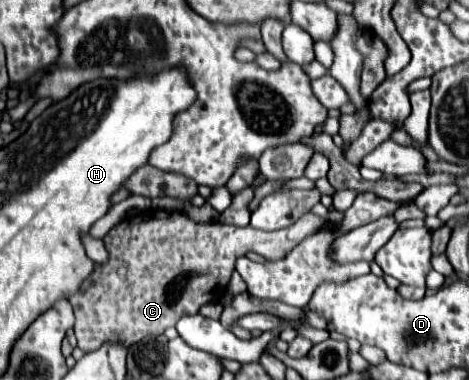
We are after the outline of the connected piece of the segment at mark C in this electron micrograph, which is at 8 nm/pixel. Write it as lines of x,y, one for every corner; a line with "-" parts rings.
143,210
133,216
127,216
125,220
115,224
105,236
105,248
109,252
109,260
103,264
95,264
93,272
85,278
79,290
67,298
75,312
75,336
79,348
83,352
91,352
107,340
121,340
125,346
131,346
143,340
145,336
159,336
169,326
175,326
179,318
187,314
197,314
203,304
213,302
213,298
215,300
221,298
227,292
227,284
235,270
235,260
239,256
245,256
247,252
257,252
265,258
281,260
301,240
309,238
311,234
317,234
327,224
329,220
325,216
317,216
311,212
299,218
299,222
295,222
293,226
277,232
263,232
251,226
239,228
221,222
197,224
191,218
187,218
187,214
181,210
171,210
171,212

